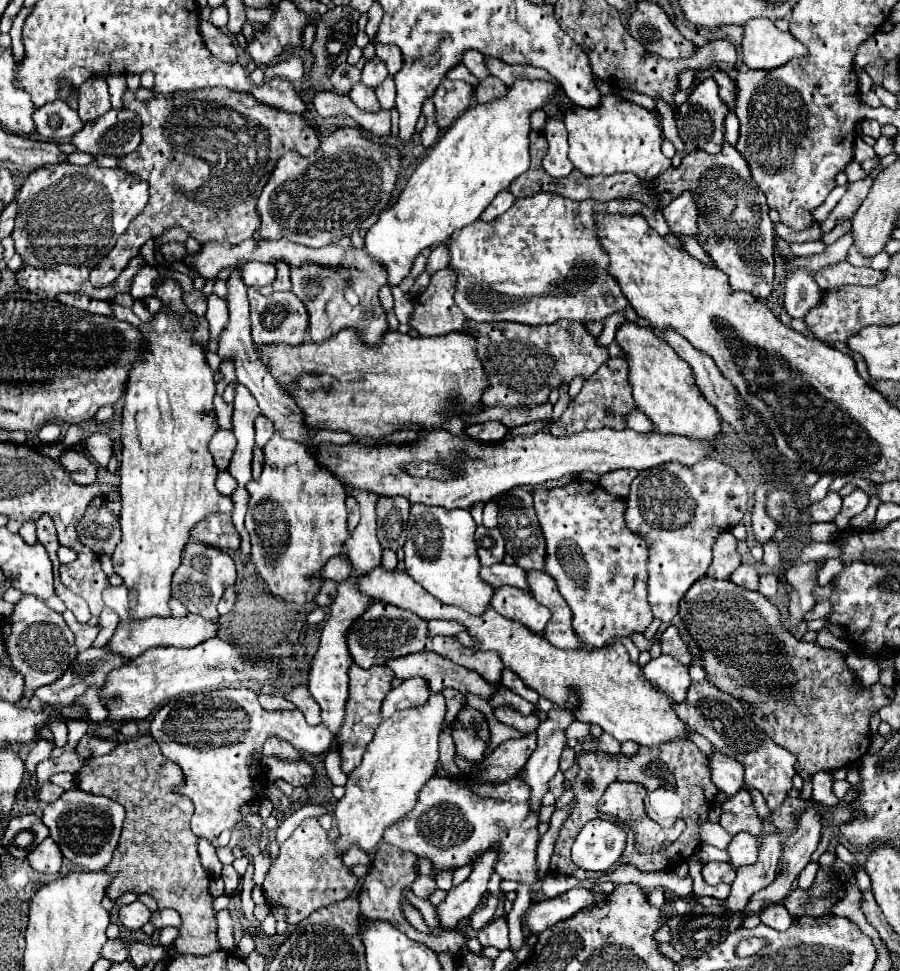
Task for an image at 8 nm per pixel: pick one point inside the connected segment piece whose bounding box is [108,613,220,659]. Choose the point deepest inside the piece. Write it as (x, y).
(131, 638)

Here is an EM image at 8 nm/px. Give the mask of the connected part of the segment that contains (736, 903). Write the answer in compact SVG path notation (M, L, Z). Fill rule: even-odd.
M772 831L760 843L758 861L754 865L736 869L732 893L726 899L728 909L742 911L756 891L768 887L776 879L776 871L780 865L780 853L782 853L782 839L778 831Z

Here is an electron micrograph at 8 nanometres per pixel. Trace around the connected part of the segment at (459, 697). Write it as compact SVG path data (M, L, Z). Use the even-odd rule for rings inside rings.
M444 689L442 695L446 697L446 707L448 707L448 719L446 719L446 723L452 723L452 719L458 715L458 711L464 705L464 695L460 691L456 691L456 689Z

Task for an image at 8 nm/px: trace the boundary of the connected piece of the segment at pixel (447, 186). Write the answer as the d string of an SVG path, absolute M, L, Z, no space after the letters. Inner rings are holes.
M520 79L508 87L506 95L498 101L478 103L470 107L462 117L458 117L448 131L438 139L438 143L428 151L426 159L418 165L412 177L406 183L406 189L400 193L396 205L380 213L380 219L368 229L364 241L366 251L376 257L388 273L388 285L398 285L408 277L416 255L424 247L434 247L444 243L456 229L470 225L480 217L480 213L492 203L498 191L506 189L516 177L520 177L530 167L530 115L536 109L544 109L558 93L558 85L544 79Z

